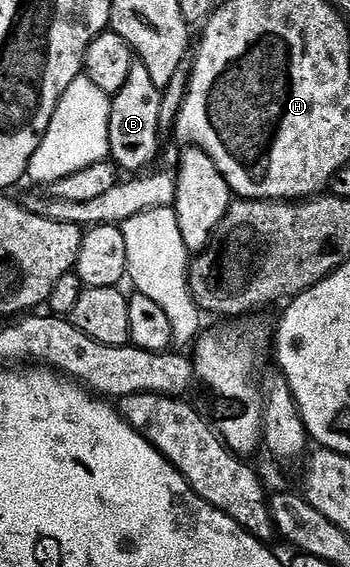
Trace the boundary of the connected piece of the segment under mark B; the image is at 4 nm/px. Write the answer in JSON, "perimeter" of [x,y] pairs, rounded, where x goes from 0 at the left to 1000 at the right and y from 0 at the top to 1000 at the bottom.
{"perimeter":[[[386,108],[363,129],[363,150],[320,169],[311,183],[311,280],[337,303],[403,305],[449,270],[449,249],[460,215],[460,171],[466,160],[437,148],[420,122],[397,108]]]}

